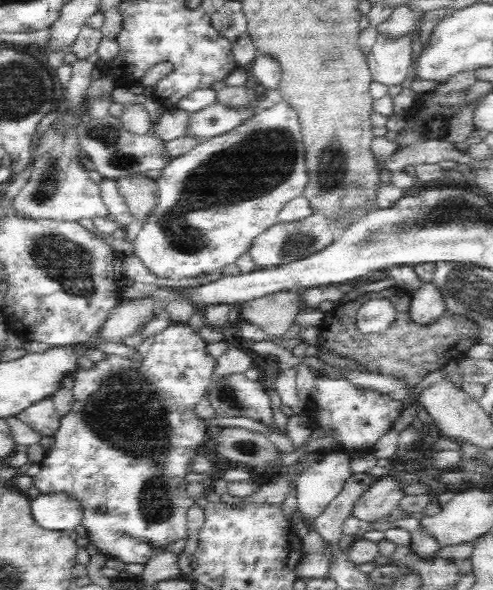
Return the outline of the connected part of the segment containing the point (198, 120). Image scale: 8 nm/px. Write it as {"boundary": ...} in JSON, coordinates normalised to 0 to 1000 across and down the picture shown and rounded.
{"boundary":[[[438,173],[434,178],[396,188],[383,198],[379,229],[398,232],[438,232],[471,222],[491,210],[495,198],[509,198],[507,183],[462,183]]]}

